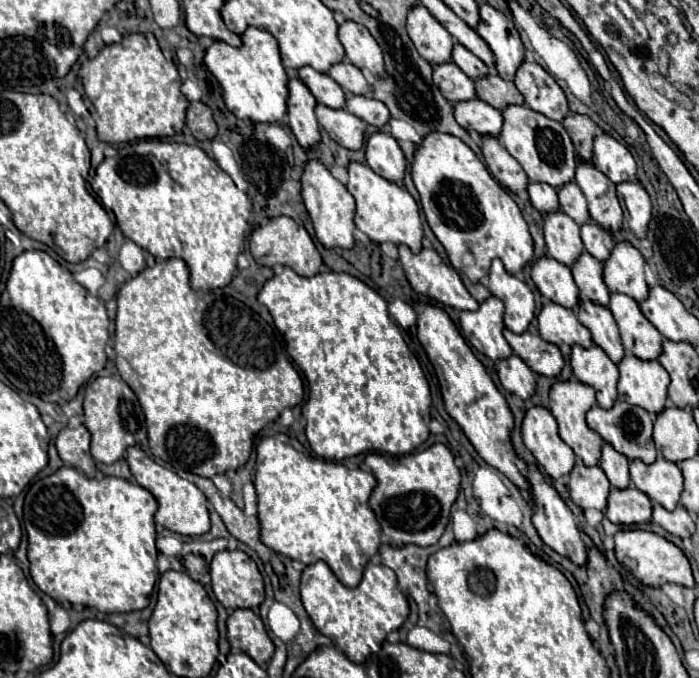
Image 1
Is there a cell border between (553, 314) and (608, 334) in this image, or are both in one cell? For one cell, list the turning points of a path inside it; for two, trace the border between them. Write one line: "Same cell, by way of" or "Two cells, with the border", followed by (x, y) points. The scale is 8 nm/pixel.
Two cells, with the border (576, 312), (577, 319), (589, 330), (589, 333), (591, 333), (591, 337), (594, 344)

